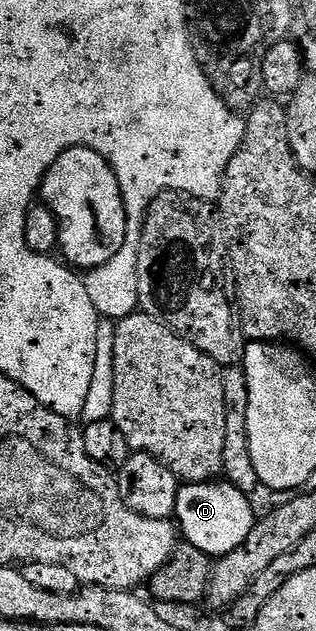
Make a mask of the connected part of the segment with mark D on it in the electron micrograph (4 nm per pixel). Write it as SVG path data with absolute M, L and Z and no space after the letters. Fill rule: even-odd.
M225 482L183 483L178 489L174 516L185 543L196 546L196 550L211 558L232 554L255 526L256 515L250 500L247 493Z

